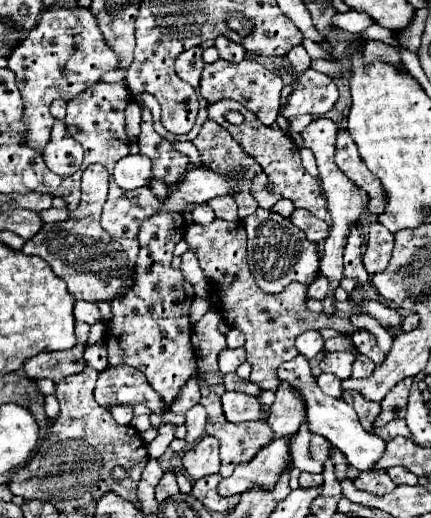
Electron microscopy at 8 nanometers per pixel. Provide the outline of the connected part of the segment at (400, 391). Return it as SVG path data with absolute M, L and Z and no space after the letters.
M407 377L407 379L399 381L399 383L385 395L385 399L381 401L381 413L379 413L379 417L375 419L375 425L373 425L373 427L379 429L379 427L387 425L387 423L393 421L393 419L405 417L407 397L409 397L411 383L413 383L413 379Z

